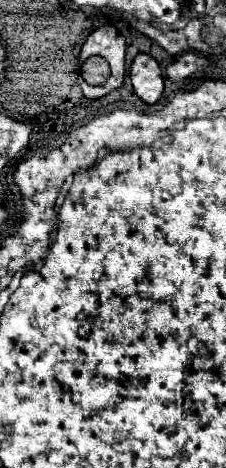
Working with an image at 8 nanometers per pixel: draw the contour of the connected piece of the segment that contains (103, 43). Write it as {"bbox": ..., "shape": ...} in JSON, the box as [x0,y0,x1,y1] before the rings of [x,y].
{"bbox":[79,25,125,99],"shape":[[[105,25],[105,27],[95,29],[87,37],[87,41],[81,49],[81,57],[91,57],[91,55],[101,55],[111,65],[111,77],[107,79],[107,83],[103,83],[99,87],[93,87],[89,83],[85,83],[83,79],[79,79],[79,87],[81,87],[83,95],[87,99],[99,99],[99,97],[119,89],[123,83],[123,77],[125,77],[125,37],[113,25]]]}

